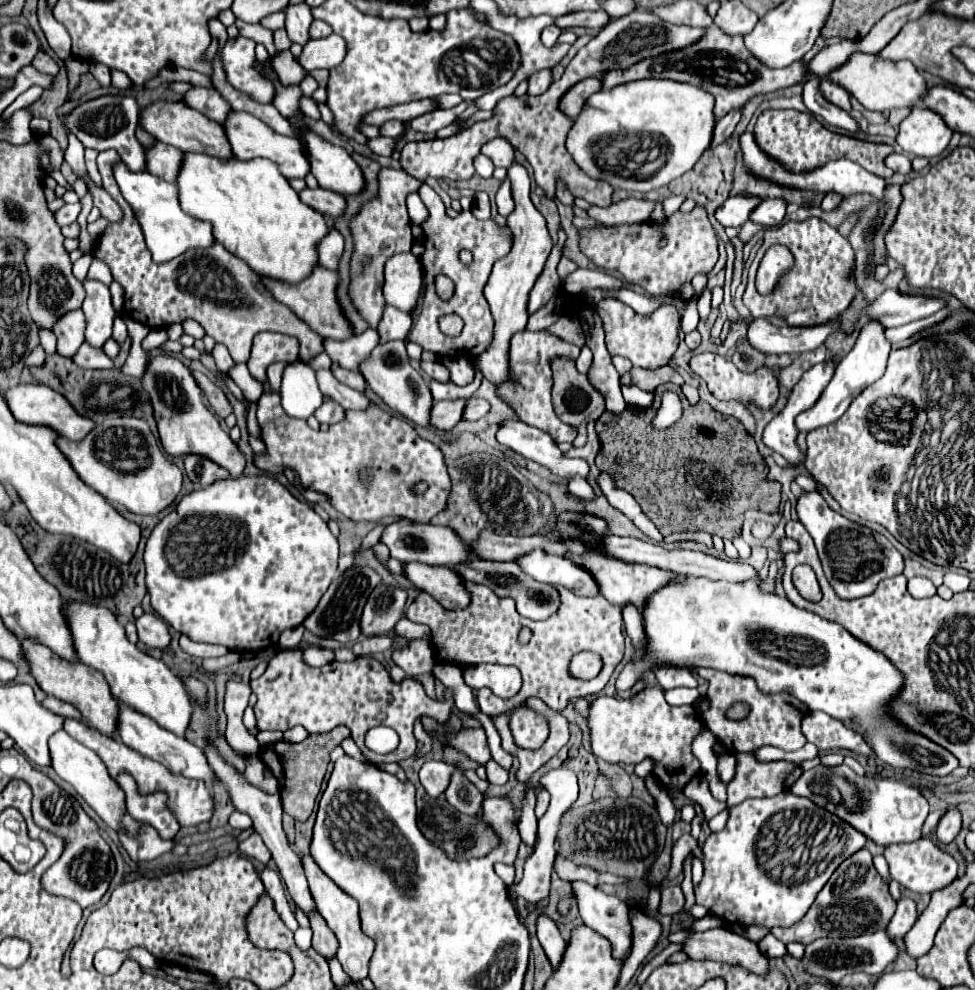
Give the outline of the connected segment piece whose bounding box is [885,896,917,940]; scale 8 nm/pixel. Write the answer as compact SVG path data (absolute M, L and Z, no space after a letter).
M901 896L897 900L897 912L885 930L891 934L891 938L899 940L911 930L915 920L917 920L917 904L911 898Z

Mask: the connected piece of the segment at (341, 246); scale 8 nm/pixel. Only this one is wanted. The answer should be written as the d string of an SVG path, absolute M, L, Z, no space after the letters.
M331 228L331 232L327 234L327 238L321 240L319 244L319 264L327 270L337 272L339 270L339 262L345 250L345 238L341 236L339 230Z

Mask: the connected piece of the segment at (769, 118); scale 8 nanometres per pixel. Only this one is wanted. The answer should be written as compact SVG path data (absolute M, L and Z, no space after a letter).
M797 110L761 112L755 122L755 142L765 154L771 154L771 158L775 158L775 162L779 162L781 166L785 166L785 170L791 170L791 172L803 174L803 172L817 170L819 166L825 166L829 160L847 158L879 177L891 176L891 170L885 166L883 160L893 152L893 147L887 144L863 142L859 138L829 132L809 112L797 112Z

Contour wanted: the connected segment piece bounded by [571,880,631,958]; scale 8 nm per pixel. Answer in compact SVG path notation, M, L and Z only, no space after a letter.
M581 880L571 882L571 892L575 894L583 922L611 940L615 958L629 956L631 922L627 904L617 896L609 896Z

